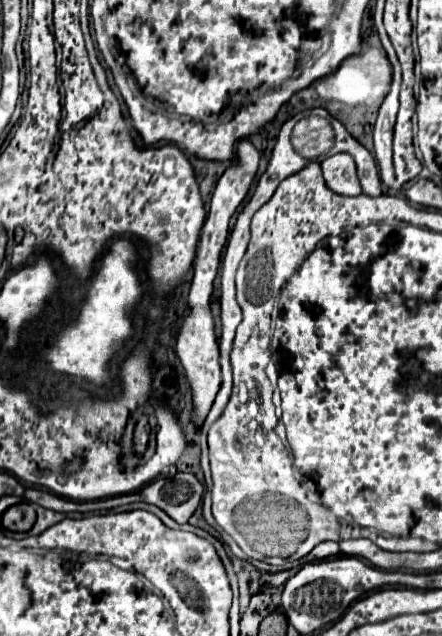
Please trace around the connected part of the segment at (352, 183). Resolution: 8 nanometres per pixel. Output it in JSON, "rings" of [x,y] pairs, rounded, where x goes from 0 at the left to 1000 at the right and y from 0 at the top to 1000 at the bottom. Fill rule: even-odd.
{"rings":[[[756,242],[751,248],[738,248],[724,261],[742,296],[751,296],[760,305],[792,305],[792,308],[819,305],[805,277],[805,258],[792,242]]]}

